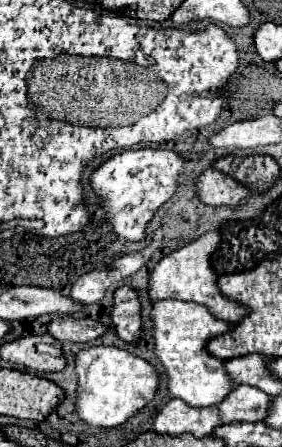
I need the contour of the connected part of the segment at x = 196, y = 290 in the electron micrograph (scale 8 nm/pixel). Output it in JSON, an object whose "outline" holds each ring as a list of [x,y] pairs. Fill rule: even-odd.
{"outline":[[[205,234],[189,244],[185,244],[179,250],[173,250],[171,254],[163,256],[157,266],[153,268],[151,276],[149,276],[149,300],[163,300],[163,298],[175,298],[175,300],[183,300],[183,302],[197,302],[201,306],[207,306],[209,312],[215,318],[221,318],[225,322],[239,322],[245,316],[245,308],[239,306],[233,300],[227,300],[215,280],[215,272],[211,270],[211,254],[215,252],[215,248],[219,246],[221,236],[219,234]]]}

